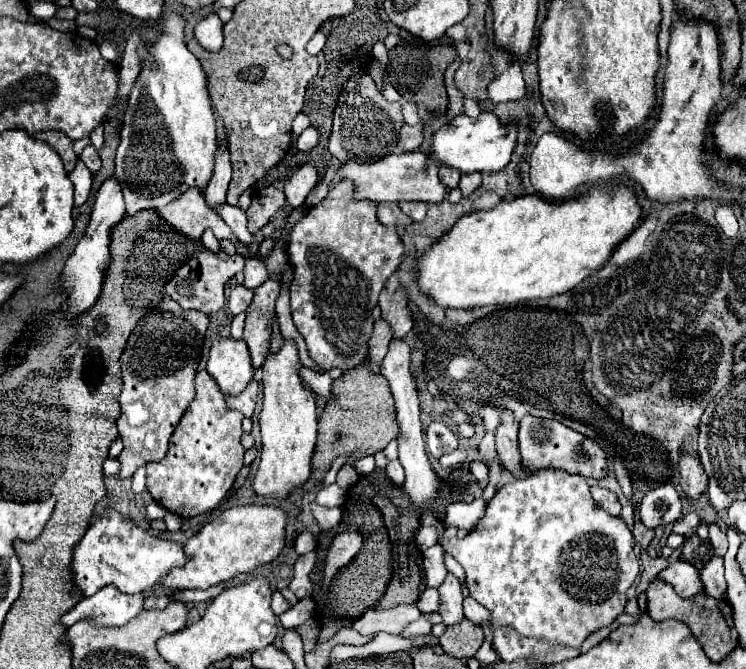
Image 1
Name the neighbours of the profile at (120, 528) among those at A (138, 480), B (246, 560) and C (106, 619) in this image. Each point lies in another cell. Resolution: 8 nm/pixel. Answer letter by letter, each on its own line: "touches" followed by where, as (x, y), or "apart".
A: apart
B: touches (177, 566)
C: touches (115, 587)

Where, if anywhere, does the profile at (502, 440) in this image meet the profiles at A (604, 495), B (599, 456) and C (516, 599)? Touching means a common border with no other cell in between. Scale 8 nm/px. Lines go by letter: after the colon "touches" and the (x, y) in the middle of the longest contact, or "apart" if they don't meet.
A: apart
B: touches (520, 451)
C: touches (525, 477)

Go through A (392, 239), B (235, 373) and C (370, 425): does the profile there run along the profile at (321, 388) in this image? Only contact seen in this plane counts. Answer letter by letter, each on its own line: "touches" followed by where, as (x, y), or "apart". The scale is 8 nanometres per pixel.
A: touches (334, 367)
B: apart
C: touches (332, 388)

